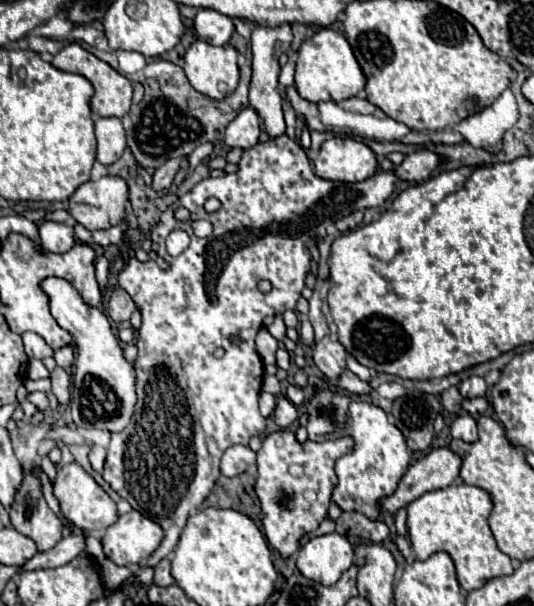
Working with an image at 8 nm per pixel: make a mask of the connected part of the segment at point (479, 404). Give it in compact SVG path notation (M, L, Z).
M488 398L464 399L462 408L464 408L468 414L472 414L472 416L478 416L478 414L482 414L482 412L488 408Z

